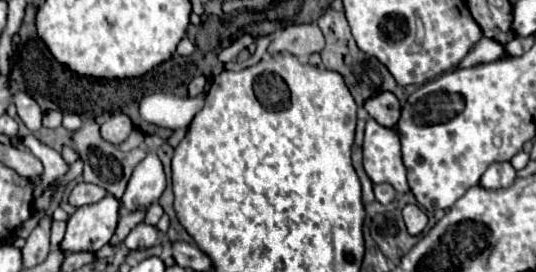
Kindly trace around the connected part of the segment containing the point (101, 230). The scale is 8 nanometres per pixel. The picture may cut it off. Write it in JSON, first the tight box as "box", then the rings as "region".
{"box":[61,195,119,253],"region":[[[105,195],[99,203],[79,207],[67,221],[67,233],[61,241],[63,253],[95,253],[115,233],[119,215],[119,199]]]}

